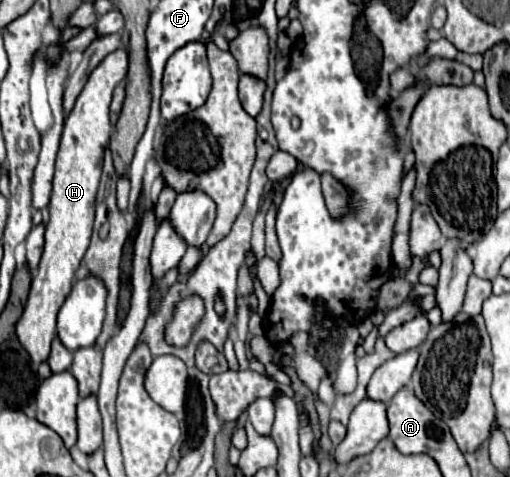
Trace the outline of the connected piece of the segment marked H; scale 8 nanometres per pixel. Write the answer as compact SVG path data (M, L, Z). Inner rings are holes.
M120 47L112 51L90 73L84 89L80 91L72 107L72 113L68 113L64 123L64 133L56 159L54 189L48 205L48 221L44 231L46 237L44 253L40 259L40 267L36 269L30 283L28 303L16 325L16 335L22 347L30 353L34 365L40 365L50 355L50 343L56 337L56 313L72 289L74 273L80 267L80 261L90 243L96 191L102 175L102 159L112 129L108 109L114 87L126 77L126 73L128 73L128 53L124 53L124 49Z

